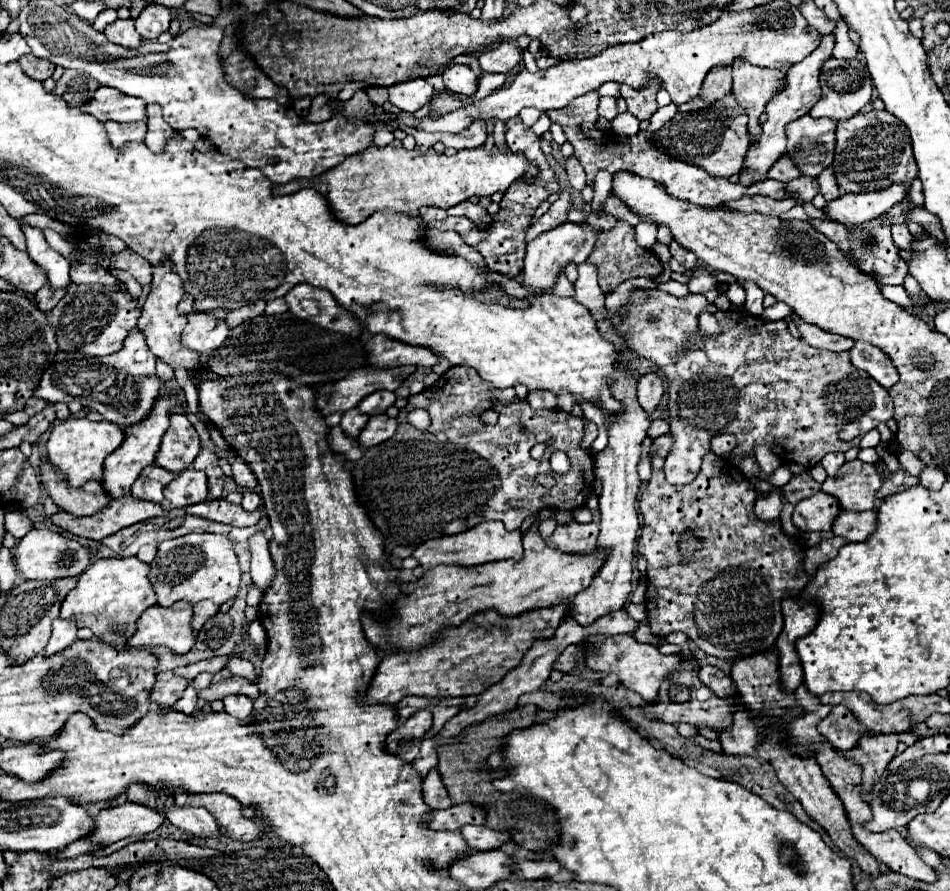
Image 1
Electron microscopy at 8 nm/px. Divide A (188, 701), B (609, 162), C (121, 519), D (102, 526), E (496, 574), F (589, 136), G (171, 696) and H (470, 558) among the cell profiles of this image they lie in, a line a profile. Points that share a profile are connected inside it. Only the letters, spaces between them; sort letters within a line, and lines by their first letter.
A
B F
C D
E
G
H

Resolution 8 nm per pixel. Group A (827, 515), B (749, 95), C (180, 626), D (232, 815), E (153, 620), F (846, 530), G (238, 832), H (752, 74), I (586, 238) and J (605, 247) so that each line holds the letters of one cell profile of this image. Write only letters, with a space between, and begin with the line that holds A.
A
B H
C E
D G
F
I
J

